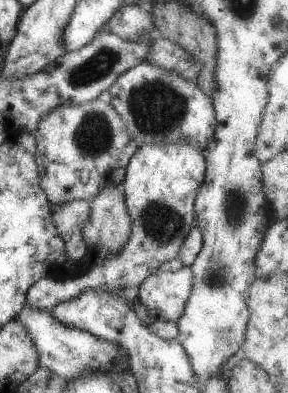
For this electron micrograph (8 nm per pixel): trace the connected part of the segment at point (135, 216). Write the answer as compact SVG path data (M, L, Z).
M184 140L180 143L145 144L139 146L126 165L125 175L120 187L125 196L125 205L131 222L131 231L126 244L112 257L102 262L89 263L87 269L79 276L67 277L64 280L56 278L37 280L25 294L25 303L33 309L50 311L62 301L76 298L81 292L96 289L109 291L131 292L135 294L139 284L147 277L159 272L157 269L163 262L174 259L178 249L190 232L195 220L193 200L205 173L205 160L202 151L189 145Z

